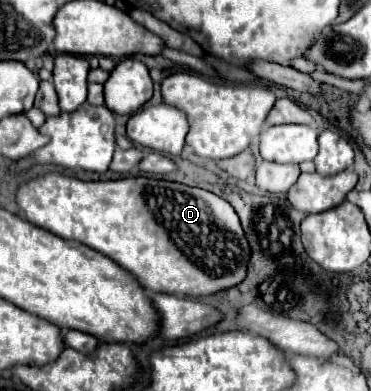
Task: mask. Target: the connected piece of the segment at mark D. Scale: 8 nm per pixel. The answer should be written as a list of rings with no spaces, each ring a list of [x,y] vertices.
[[[49,172],[29,180],[27,184],[21,184],[17,190],[17,204],[29,222],[53,232],[55,236],[81,242],[109,256],[125,270],[135,274],[141,286],[151,294],[165,292],[199,298],[229,290],[247,276],[247,258],[251,256],[251,248],[247,244],[239,216],[227,200],[203,188],[145,176],[107,182],[83,182],[59,172]]]

